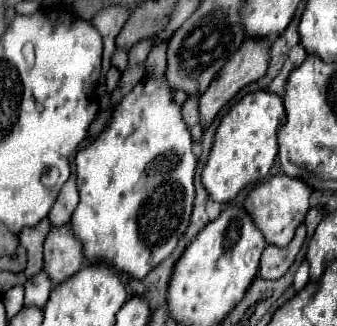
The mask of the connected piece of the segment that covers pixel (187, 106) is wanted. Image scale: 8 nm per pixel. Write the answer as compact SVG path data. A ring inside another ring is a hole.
M189 96L187 102L183 104L183 120L191 130L191 136L195 142L201 142L203 136L203 126L199 122L199 96Z

